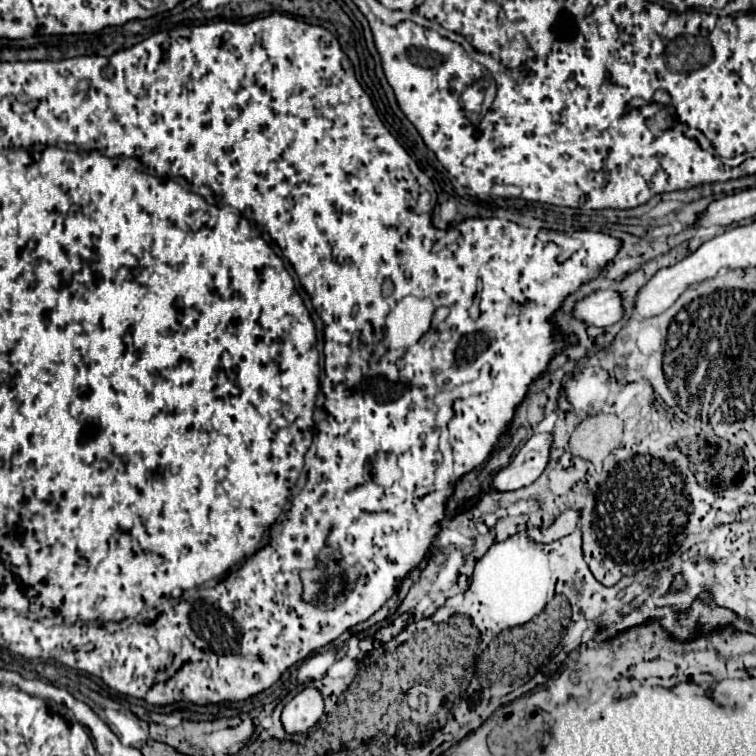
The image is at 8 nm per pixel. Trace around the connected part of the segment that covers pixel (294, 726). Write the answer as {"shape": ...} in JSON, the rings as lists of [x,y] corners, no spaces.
{"shape":[[[305,687],[283,707],[283,727],[287,733],[301,733],[311,729],[323,715],[323,697],[315,687]]]}

